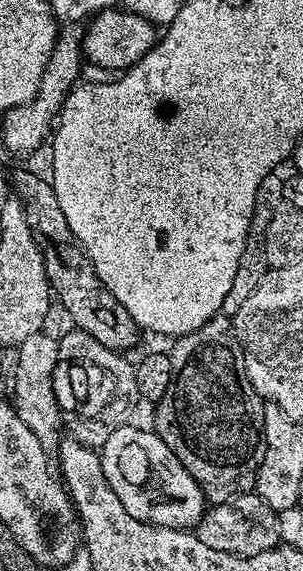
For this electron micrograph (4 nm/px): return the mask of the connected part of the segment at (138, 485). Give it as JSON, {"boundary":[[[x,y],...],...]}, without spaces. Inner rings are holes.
{"boundary":[[[127,424],[116,428],[116,432],[112,432],[112,436],[108,436],[108,440],[100,447],[104,476],[112,492],[120,496],[120,504],[128,508],[128,516],[136,516],[141,522],[150,522],[153,526],[163,526],[173,530],[190,530],[197,527],[208,503],[202,497],[202,490],[196,484],[196,480],[192,480],[188,468],[184,468],[184,464],[176,460],[172,448],[164,444],[164,440],[157,432],[150,428],[141,430],[140,427],[134,425]]]}

